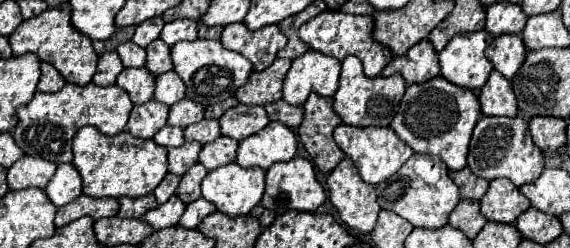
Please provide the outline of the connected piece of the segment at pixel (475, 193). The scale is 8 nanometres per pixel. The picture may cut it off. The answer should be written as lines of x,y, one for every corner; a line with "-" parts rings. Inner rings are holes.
463,168
459,172
451,172
449,174
453,178
453,182
459,186
461,198
469,198
469,200
481,200
483,194
489,188
489,182
483,178
477,178
469,168

